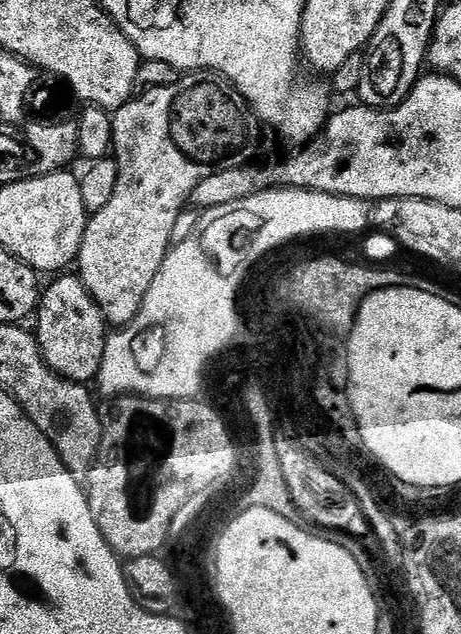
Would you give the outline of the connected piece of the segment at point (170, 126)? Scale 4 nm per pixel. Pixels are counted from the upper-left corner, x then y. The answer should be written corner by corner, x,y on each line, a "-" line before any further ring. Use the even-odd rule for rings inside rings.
212,70
185,72
171,83
142,89
140,93
130,98
118,110
112,111
111,117
113,124
111,154
112,157
117,159
119,184
115,184
115,192
111,196
111,200
107,200
107,204
103,204
103,208
92,211
91,217
86,221
83,244
75,259
75,266
78,266
76,269
79,271
81,283
87,288
87,292
91,292
91,296
95,300
97,307
100,308
106,323
110,327
120,328
128,326
129,321
139,312
139,308
143,304
143,296
147,296
147,288
151,288
151,280
155,280
166,254
171,249
171,241
174,239
175,220
179,220
181,211
186,209
187,199
202,180
207,176
211,176
214,170
226,165
232,159
229,157
236,150
245,150
256,140
259,119
248,100
233,87
233,81

